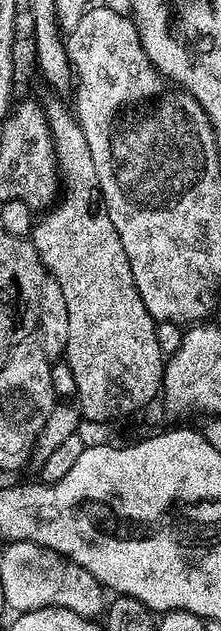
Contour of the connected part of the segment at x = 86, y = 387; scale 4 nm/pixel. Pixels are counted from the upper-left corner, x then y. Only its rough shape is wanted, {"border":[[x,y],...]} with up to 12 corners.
{"border":[[44,104],[63,180],[31,238],[67,301],[84,418],[161,391],[158,324],[77,116]]}

